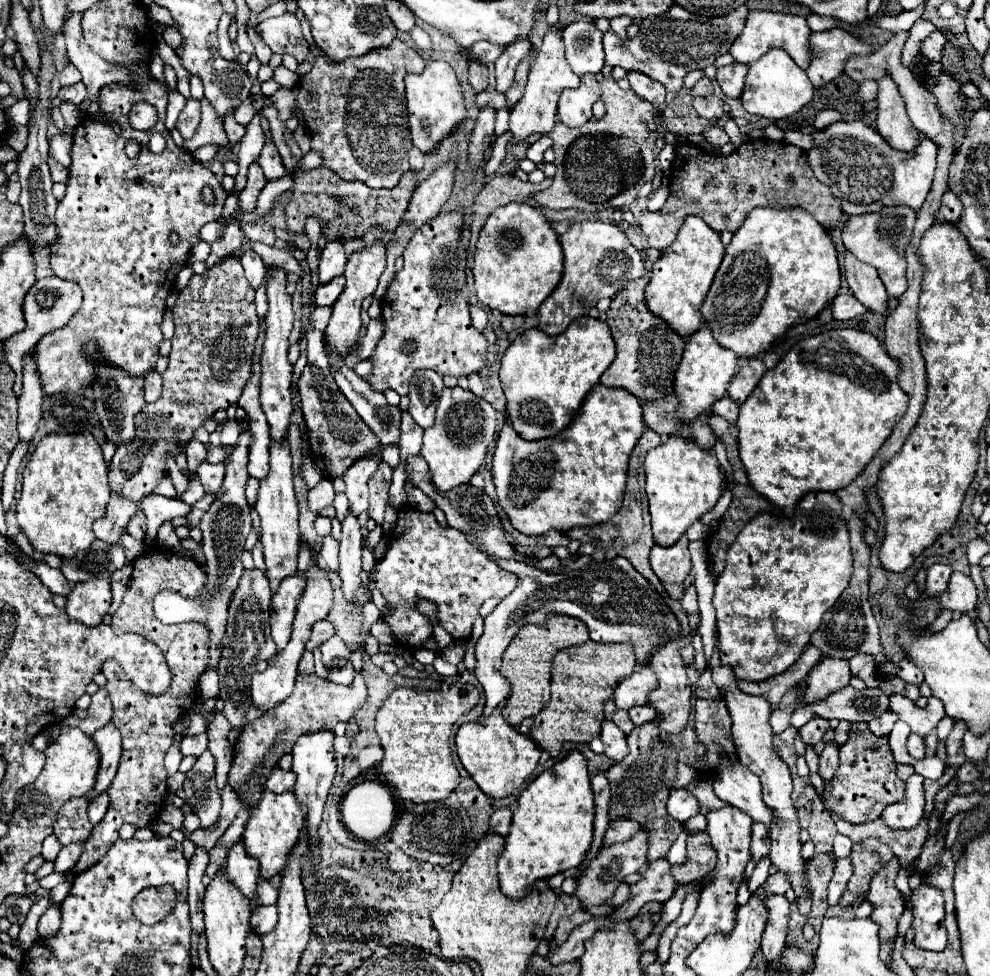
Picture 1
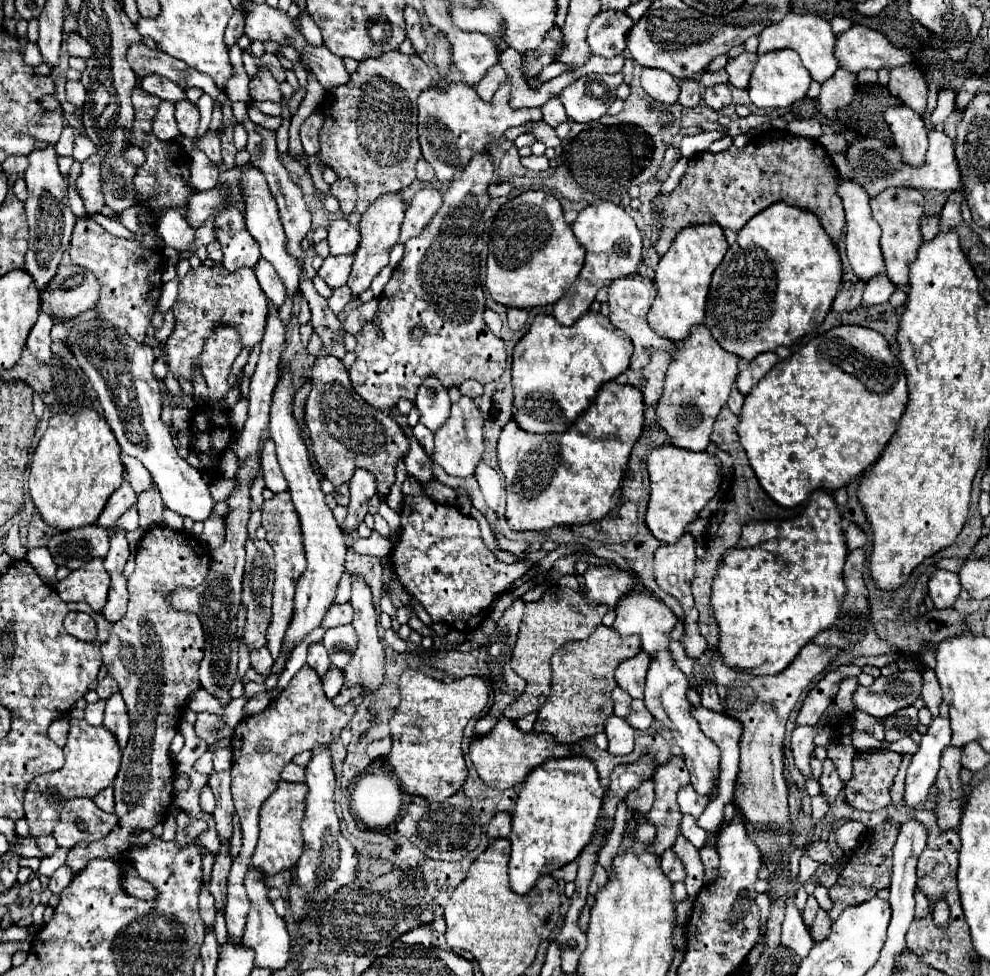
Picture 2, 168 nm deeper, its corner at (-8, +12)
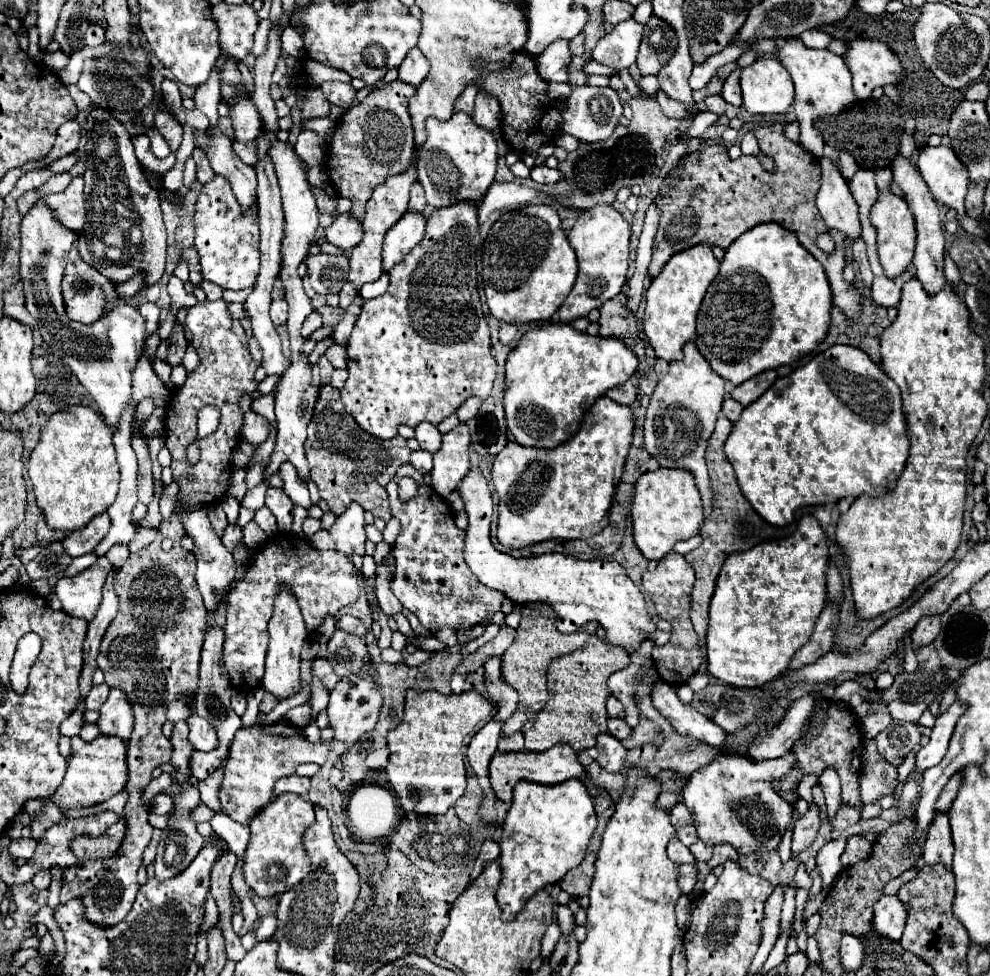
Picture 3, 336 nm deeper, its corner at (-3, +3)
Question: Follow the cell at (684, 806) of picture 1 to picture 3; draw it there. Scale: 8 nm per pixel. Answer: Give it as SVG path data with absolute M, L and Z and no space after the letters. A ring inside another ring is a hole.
M676 803L674 809L670 811L670 821L676 829L676 837L684 843L684 845L692 845L698 835L696 835L696 827L692 823L692 817L688 813L688 807L684 803Z

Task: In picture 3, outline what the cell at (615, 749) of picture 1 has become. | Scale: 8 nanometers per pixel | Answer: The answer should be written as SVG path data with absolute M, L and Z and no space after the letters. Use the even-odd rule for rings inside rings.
M600 733L598 735L598 743L596 743L596 749L598 749L598 765L610 773L618 773L624 769L624 759L626 759L626 749L624 745L612 737L610 733Z

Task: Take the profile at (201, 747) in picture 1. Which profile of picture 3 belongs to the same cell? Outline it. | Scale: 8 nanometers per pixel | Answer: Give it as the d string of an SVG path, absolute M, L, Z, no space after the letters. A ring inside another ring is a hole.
M194 713L188 719L188 725L190 725L188 741L192 743L194 749L200 749L200 751L212 751L212 749L216 749L216 731L212 729L212 725L208 721L204 721L202 717L198 717Z

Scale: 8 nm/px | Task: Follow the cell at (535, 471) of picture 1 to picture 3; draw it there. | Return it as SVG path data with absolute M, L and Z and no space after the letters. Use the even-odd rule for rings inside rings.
M600 397L586 413L580 429L556 449L522 447L516 441L504 445L492 465L492 481L498 493L498 541L520 549L548 539L588 539L604 529L616 483L632 443L634 419L626 405Z

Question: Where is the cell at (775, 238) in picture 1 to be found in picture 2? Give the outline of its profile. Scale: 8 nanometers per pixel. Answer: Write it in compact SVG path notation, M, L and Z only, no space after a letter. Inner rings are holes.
M773 204L739 230L735 244L729 246L723 262L713 272L705 308L705 326L721 348L751 362L757 354L775 352L779 346L795 344L823 324L841 288L841 274L839 252L829 236L825 236L819 220L811 212L801 212L801 208Z

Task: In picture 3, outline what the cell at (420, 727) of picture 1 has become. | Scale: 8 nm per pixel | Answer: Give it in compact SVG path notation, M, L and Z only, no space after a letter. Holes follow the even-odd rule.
M408 689L402 721L388 733L390 759L386 767L388 783L398 795L404 811L418 815L446 813L466 789L466 771L462 745L464 737L492 713L492 703L478 691L460 695L440 695L436 691L416 693Z

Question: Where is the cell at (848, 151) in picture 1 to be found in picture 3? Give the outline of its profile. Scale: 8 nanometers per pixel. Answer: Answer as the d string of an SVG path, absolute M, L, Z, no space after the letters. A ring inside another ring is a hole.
M926 145L916 164L936 201L956 209L958 215L966 213L964 197L968 191L968 171L950 147Z

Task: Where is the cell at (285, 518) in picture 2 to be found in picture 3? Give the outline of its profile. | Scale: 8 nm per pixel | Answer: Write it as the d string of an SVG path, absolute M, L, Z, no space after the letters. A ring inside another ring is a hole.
M280 589L274 601L274 613L268 623L270 643L266 651L266 671L264 671L264 689L270 691L278 699L286 699L300 689L300 649L304 639L308 637L300 607L296 597L292 597L290 589Z

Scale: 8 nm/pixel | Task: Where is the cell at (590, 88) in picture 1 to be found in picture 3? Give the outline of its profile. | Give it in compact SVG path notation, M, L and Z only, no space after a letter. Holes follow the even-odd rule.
M574 87L572 95L566 99L566 109L560 113L560 129L564 133L574 135L580 141L602 141L608 139L618 125L618 117L622 115L622 103L618 93L610 87Z

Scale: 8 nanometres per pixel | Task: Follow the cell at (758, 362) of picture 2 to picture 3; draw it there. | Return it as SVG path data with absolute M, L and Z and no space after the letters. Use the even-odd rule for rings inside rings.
M774 369L764 371L764 373L756 375L756 377L748 379L748 381L744 381L744 383L740 383L738 387L734 387L734 391L732 391L730 395L732 395L732 399L736 399L738 403L742 403L742 405L746 407L746 405L750 405L752 401L756 401L756 399L774 383L776 377L778 377L778 375L776 375Z

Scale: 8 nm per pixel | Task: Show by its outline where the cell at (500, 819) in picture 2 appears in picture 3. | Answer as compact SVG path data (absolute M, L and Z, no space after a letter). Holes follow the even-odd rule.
M492 839L484 841L484 843L482 843L482 849L480 849L480 853L478 853L478 863L480 863L480 865L474 865L472 879L476 879L476 877L482 873L482 869L484 869L490 861L494 861L494 859L498 859L498 857L500 857L500 845L498 845L498 841L492 841Z

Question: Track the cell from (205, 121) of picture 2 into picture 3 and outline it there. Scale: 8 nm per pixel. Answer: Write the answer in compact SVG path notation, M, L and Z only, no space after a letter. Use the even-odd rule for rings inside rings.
M192 155L187 159L184 168L184 180L183 185L190 187L196 181L196 164Z

